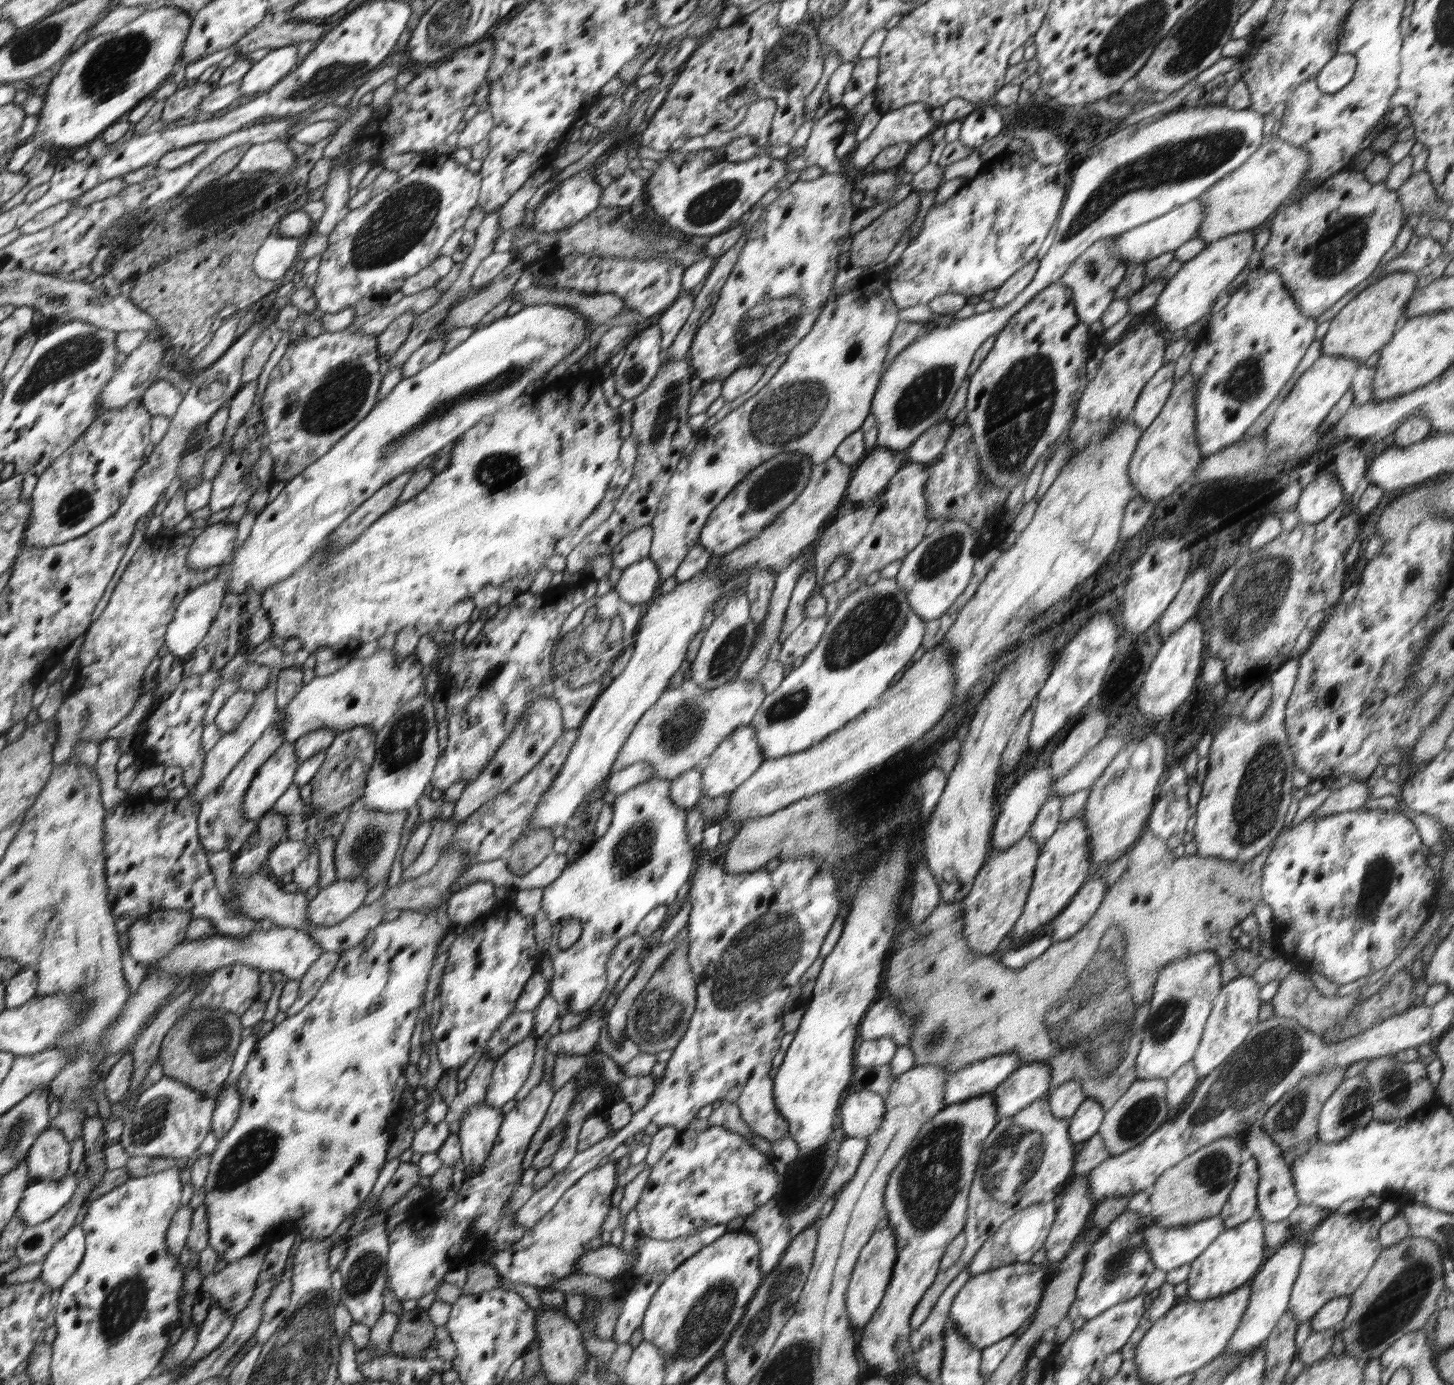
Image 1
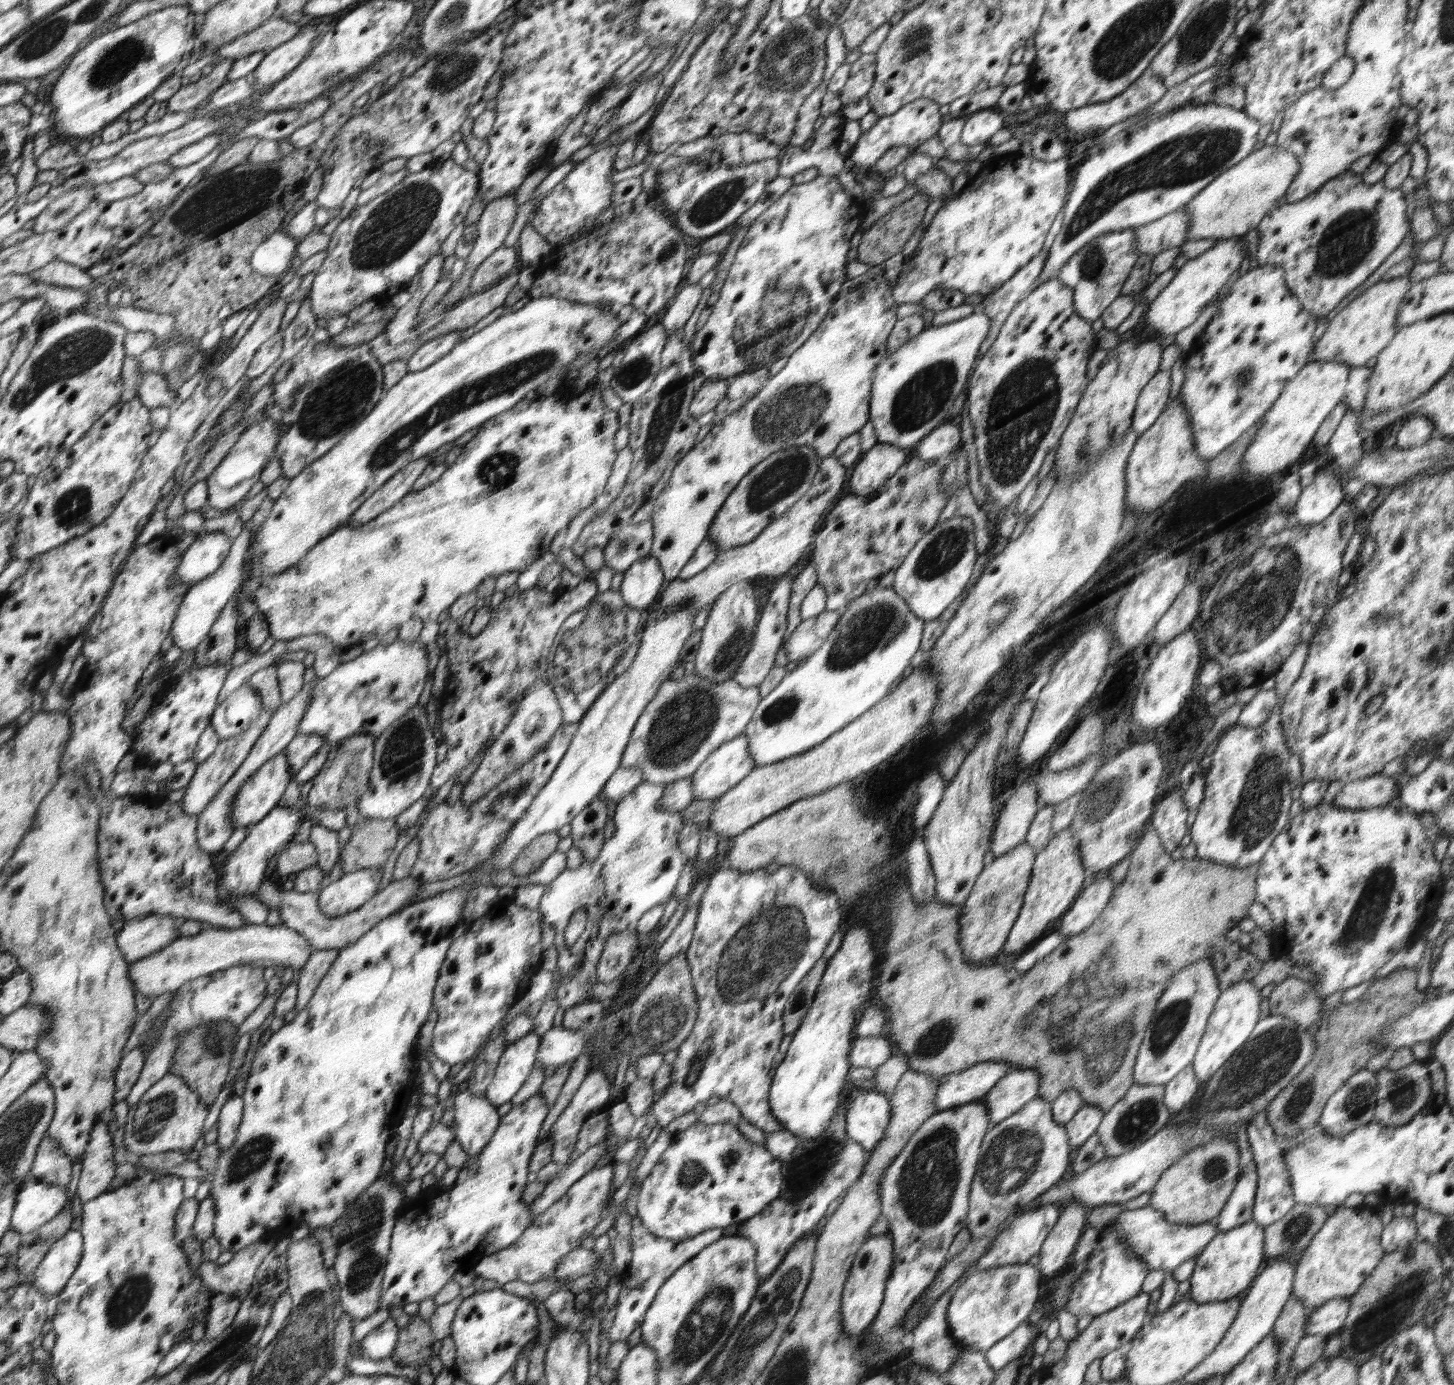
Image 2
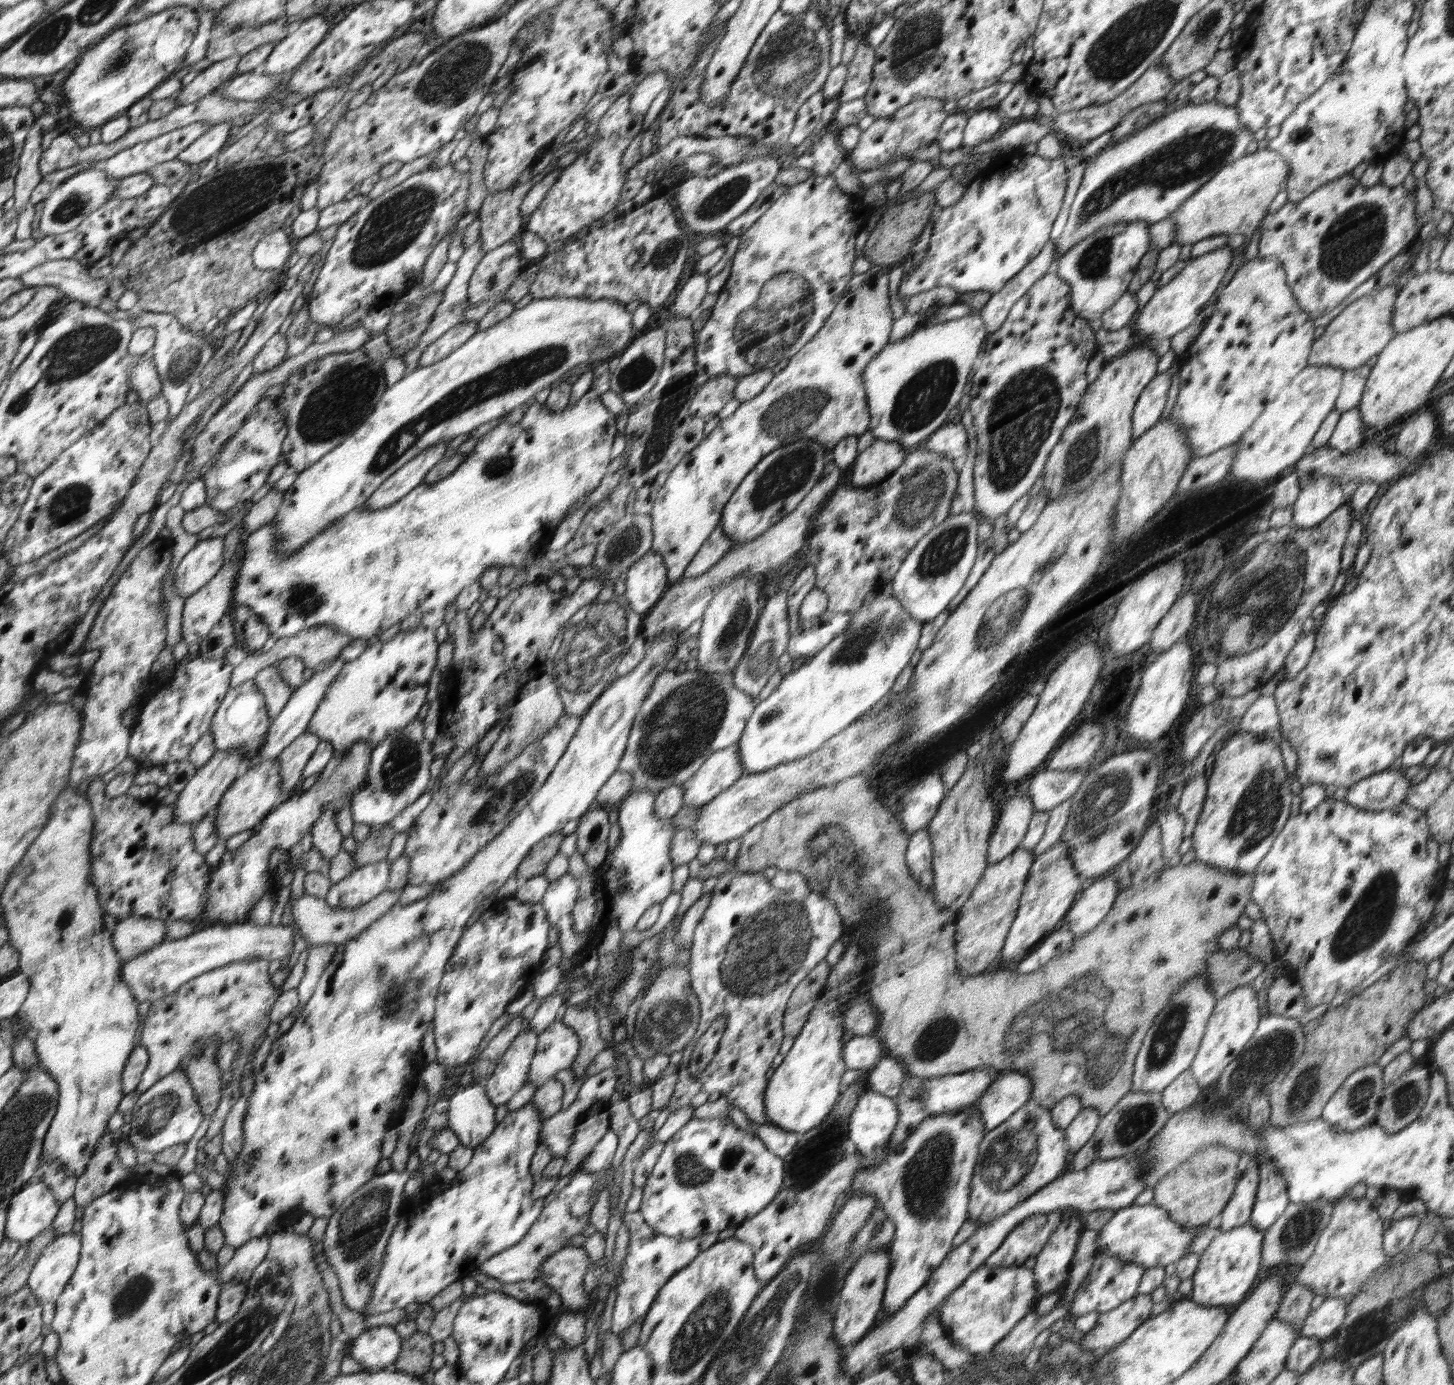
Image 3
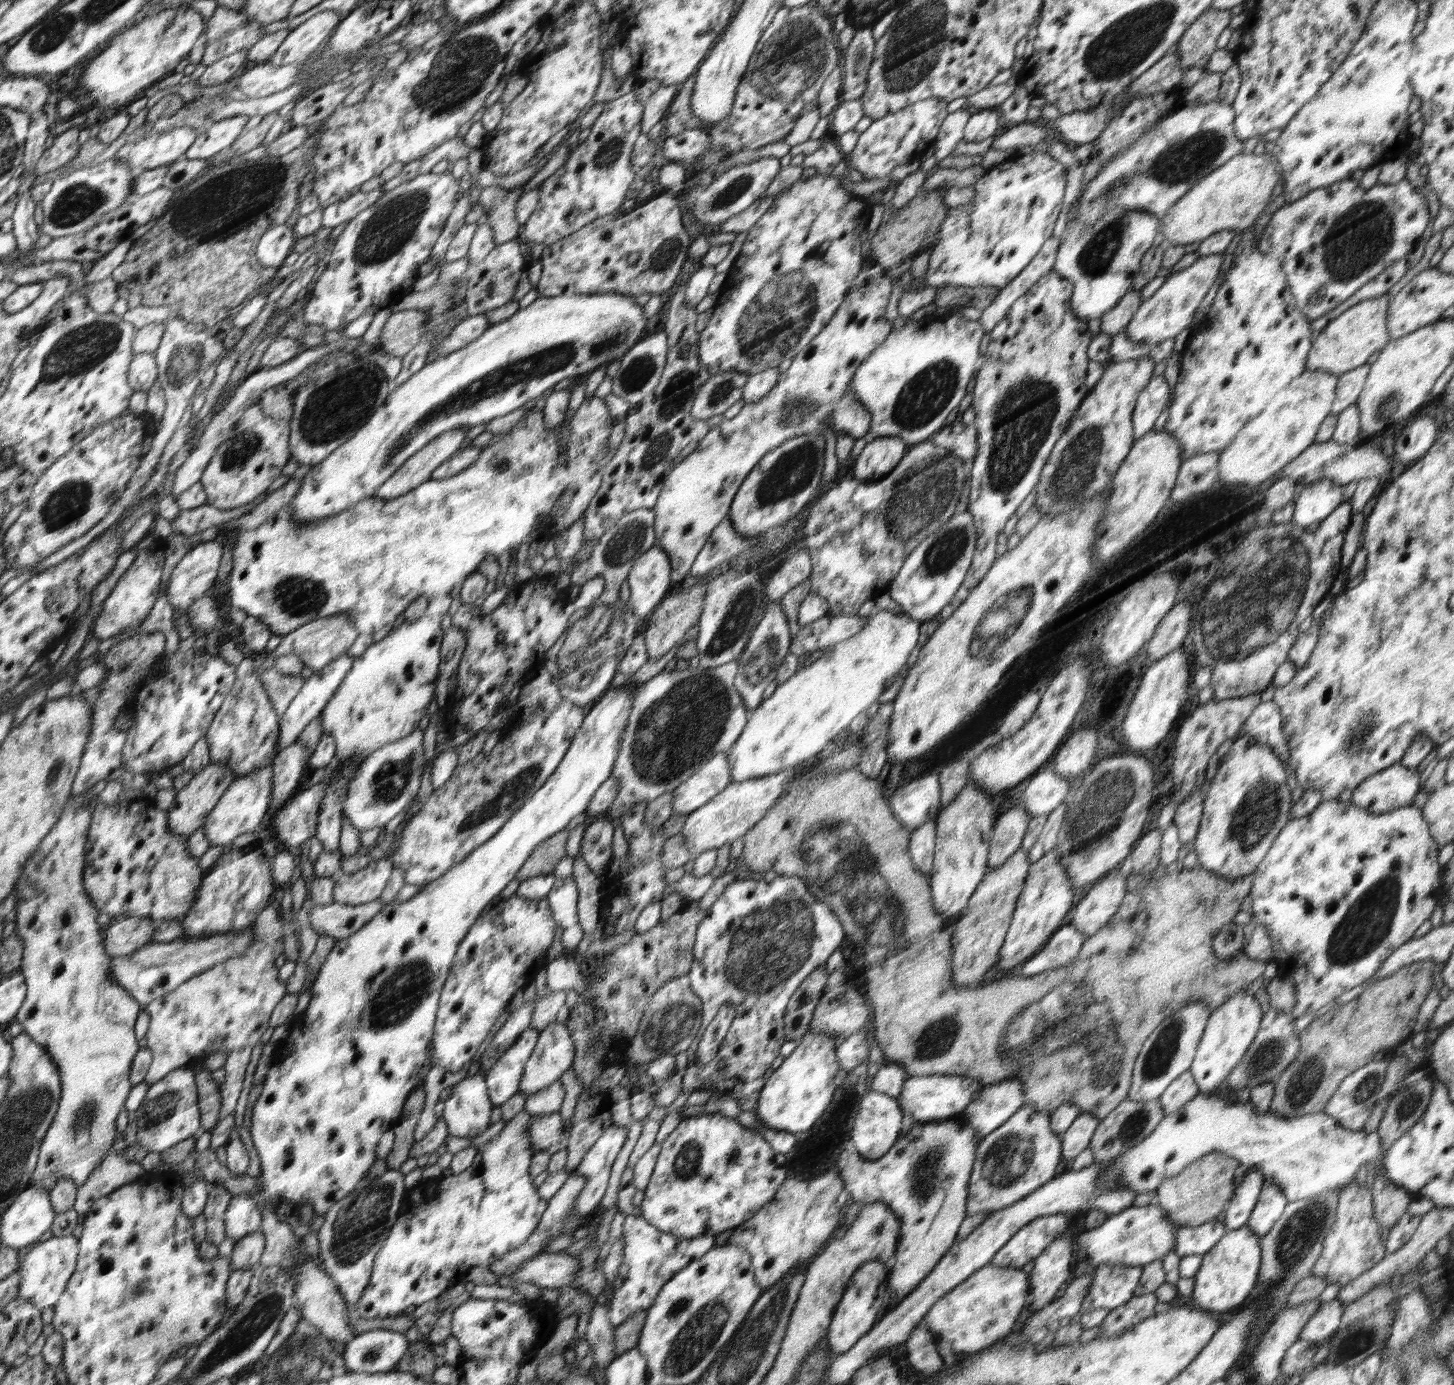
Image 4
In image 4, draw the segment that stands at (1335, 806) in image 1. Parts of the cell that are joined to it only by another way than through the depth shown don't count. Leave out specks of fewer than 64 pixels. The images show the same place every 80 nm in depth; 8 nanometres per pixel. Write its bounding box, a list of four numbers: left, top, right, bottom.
[1348,763,1422,814]

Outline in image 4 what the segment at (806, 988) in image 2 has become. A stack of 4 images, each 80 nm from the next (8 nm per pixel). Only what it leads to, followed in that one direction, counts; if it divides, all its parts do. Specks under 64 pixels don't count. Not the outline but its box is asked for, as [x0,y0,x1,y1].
[784,964,829,1040]

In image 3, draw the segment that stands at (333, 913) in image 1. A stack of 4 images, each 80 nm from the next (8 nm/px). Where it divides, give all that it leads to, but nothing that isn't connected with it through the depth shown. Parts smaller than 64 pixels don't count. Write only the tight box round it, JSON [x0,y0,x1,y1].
[324,860,393,908]

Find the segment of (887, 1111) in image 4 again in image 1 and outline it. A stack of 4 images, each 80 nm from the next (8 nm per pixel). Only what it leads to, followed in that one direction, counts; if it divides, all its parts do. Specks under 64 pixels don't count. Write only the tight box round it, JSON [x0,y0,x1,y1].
[838,1090,884,1140]

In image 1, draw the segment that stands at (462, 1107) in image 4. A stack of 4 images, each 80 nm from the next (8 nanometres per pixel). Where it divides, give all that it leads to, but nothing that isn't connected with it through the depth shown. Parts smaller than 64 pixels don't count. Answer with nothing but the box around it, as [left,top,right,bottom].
[455,1102,502,1173]

